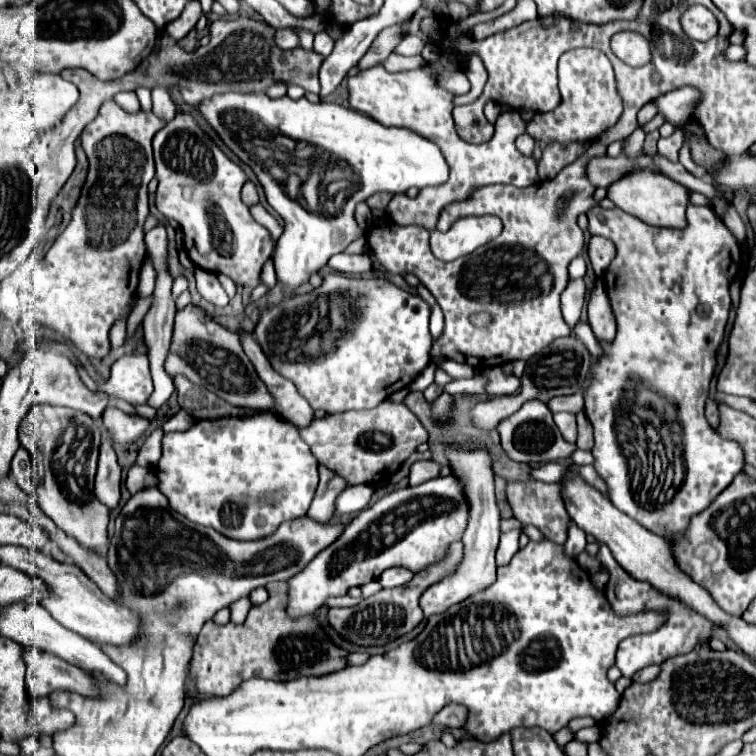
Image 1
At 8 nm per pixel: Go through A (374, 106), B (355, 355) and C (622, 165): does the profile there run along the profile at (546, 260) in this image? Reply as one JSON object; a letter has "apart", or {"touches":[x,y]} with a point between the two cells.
{"A":{"touches":[473,190]},"B":{"touches":[429,352]},"C":{"touches":[586,172]}}

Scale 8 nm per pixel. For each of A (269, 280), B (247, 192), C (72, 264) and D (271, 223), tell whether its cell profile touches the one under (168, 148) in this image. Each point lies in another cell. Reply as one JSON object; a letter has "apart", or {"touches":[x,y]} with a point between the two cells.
{"A":{"touches":[261,270]},"B":{"touches":[240,196]},"C":{"touches":[152,150]},"D":{"touches":[261,225]}}

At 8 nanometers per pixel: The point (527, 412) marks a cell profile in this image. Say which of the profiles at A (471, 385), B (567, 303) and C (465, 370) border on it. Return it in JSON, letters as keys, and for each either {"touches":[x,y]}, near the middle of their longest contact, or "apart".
{"A":"apart","B":"apart","C":"apart"}

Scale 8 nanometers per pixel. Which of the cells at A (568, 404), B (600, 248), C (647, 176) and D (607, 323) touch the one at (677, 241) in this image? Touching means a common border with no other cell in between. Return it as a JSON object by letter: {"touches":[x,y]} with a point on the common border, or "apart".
{"A":{"touches":[584,400]},"B":{"touches":[614,249]},"C":{"touches":[654,225]},"D":{"touches":[611,310]}}

